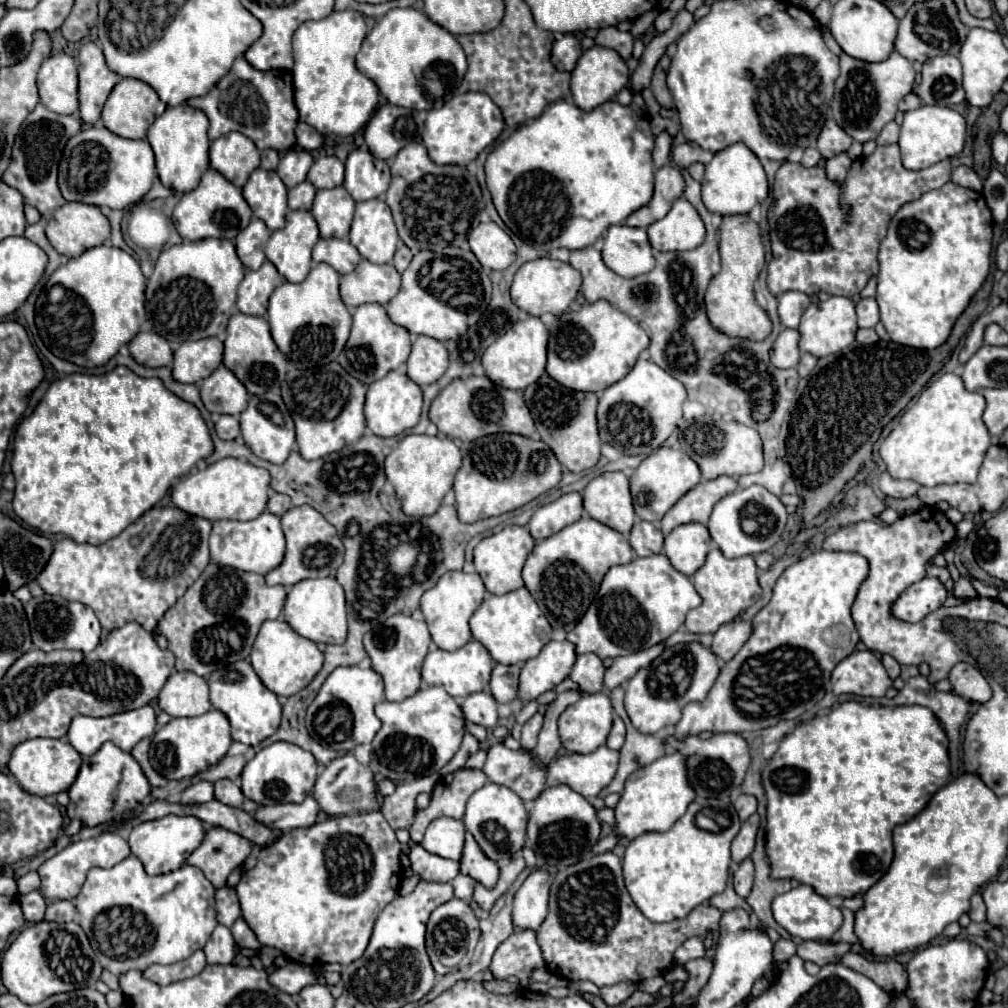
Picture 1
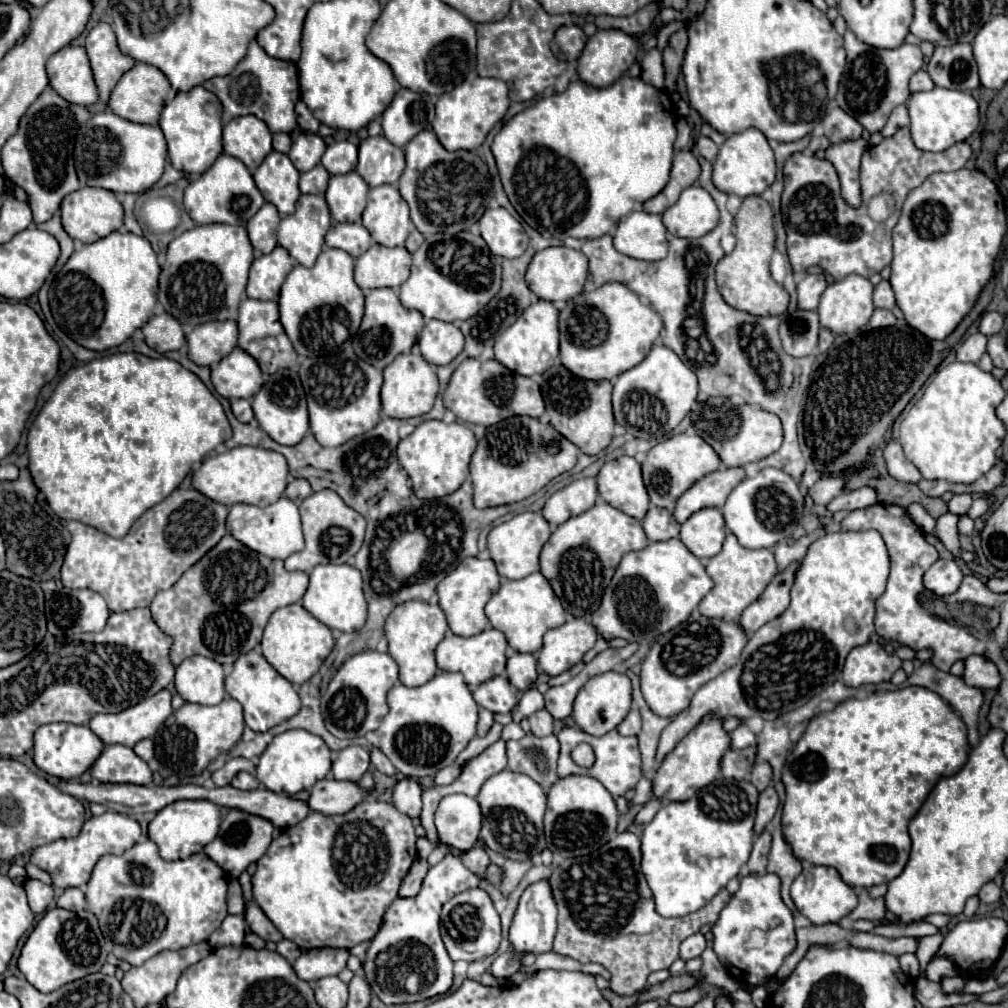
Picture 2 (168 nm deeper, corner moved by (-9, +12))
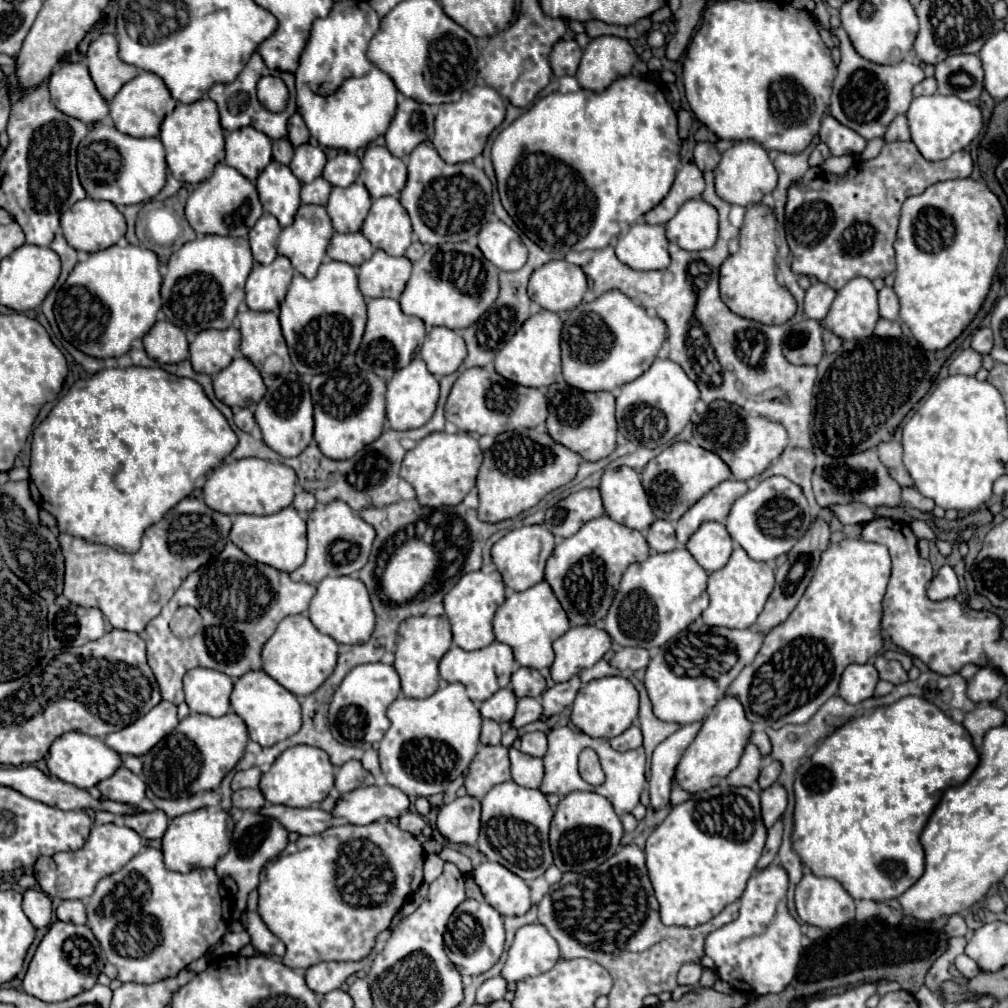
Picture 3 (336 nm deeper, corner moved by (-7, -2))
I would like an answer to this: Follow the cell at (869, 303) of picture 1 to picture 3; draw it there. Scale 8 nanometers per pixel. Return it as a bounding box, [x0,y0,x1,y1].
[878,286,900,320]

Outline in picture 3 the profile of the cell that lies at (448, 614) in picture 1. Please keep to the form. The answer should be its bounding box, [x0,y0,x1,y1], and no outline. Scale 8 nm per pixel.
[444,570,506,650]

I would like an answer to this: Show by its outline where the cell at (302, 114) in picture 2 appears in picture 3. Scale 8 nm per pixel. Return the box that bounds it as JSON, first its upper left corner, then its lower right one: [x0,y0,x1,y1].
[288,112,310,146]

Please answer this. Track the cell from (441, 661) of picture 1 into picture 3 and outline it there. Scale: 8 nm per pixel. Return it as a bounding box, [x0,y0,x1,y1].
[440,642,514,702]

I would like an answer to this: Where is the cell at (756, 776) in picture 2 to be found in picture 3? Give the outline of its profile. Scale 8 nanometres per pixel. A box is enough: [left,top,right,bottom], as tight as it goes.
[758,760,780,790]

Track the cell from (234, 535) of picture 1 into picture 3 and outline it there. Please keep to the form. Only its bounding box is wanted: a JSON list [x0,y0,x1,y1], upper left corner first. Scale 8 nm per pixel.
[230,506,306,572]

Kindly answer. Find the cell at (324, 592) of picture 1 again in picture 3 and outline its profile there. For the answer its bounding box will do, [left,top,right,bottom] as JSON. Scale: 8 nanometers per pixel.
[308,576,376,644]

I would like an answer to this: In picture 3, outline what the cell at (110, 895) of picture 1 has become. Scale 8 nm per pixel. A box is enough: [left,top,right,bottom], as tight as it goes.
[86,848,230,984]

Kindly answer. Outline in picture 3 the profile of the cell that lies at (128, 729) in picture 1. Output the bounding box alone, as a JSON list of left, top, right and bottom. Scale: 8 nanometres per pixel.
[104,700,180,756]

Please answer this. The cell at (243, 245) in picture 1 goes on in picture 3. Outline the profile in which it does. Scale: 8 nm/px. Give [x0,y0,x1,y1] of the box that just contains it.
[250,214,280,264]

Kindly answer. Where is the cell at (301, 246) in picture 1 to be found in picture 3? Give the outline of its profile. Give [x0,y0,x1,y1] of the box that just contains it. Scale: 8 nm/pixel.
[276,204,334,278]

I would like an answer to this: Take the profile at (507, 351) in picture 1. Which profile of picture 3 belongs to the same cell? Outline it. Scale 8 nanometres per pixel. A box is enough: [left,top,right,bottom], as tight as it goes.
[494,310,562,388]

